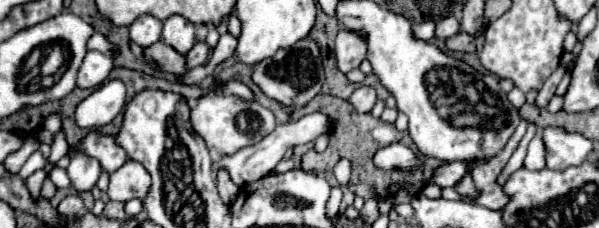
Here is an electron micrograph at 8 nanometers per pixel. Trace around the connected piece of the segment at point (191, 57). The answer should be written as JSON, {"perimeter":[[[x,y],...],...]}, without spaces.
{"perimeter":[[[196,42],[192,50],[186,54],[186,68],[192,70],[196,66],[202,66],[208,58],[208,44],[206,42]]]}

